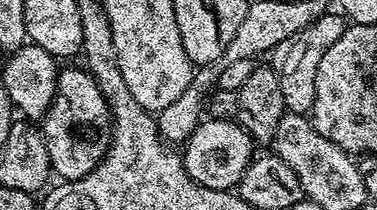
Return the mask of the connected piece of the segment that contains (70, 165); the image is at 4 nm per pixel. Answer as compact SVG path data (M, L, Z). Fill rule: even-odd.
M87 68L64 69L56 74L56 94L42 118L42 134L51 172L65 181L82 179L104 158L112 141L112 116L102 91Z

